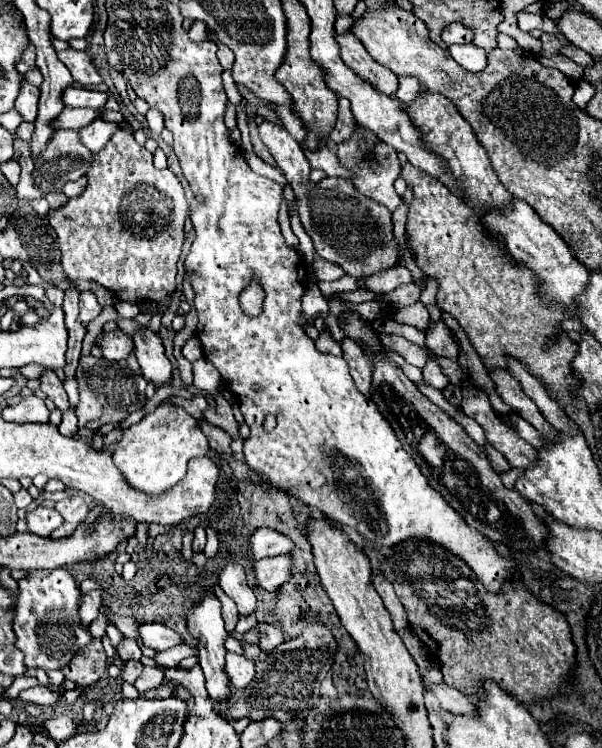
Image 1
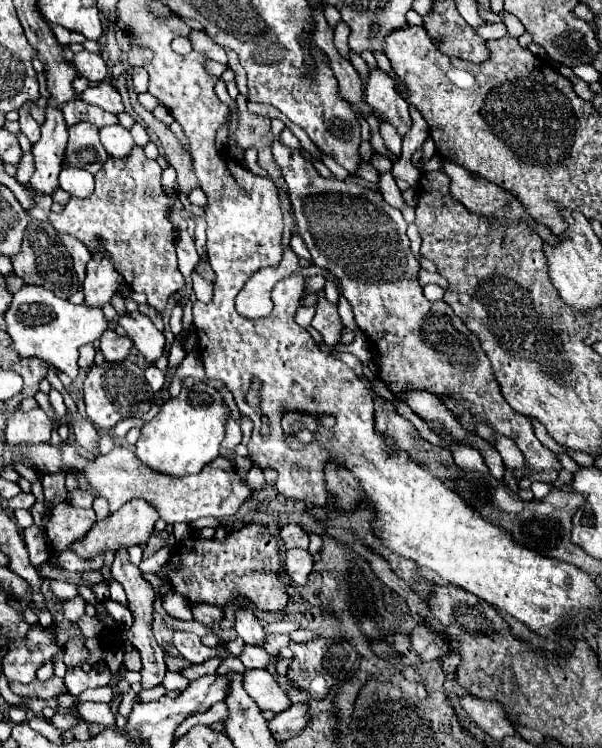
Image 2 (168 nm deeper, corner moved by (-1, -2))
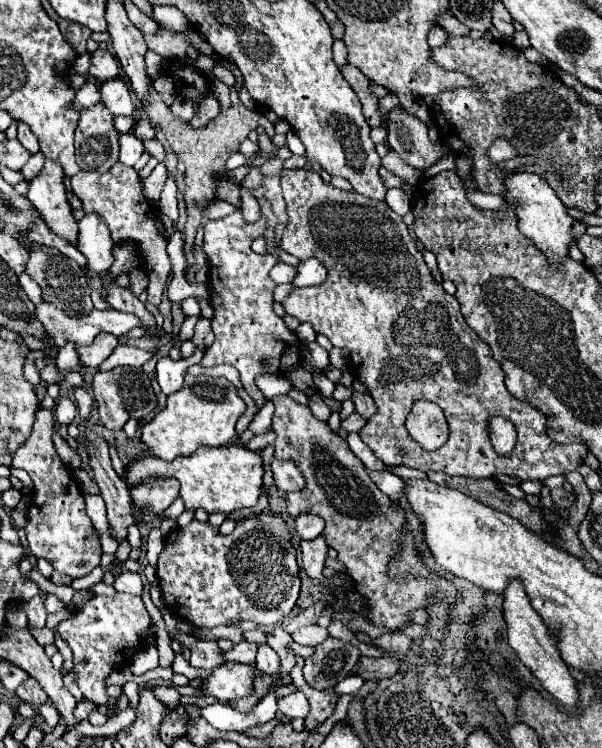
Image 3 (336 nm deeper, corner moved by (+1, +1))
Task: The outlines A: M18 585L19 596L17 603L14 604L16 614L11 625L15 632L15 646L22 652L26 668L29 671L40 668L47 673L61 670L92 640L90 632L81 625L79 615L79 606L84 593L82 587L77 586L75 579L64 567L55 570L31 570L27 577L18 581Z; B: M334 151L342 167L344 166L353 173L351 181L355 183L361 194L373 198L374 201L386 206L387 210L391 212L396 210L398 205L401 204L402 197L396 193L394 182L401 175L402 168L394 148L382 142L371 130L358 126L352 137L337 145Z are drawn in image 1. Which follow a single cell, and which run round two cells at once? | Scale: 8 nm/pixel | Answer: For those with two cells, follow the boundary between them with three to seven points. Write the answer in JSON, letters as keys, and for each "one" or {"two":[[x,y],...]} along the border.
{"A":"one","B":"one"}

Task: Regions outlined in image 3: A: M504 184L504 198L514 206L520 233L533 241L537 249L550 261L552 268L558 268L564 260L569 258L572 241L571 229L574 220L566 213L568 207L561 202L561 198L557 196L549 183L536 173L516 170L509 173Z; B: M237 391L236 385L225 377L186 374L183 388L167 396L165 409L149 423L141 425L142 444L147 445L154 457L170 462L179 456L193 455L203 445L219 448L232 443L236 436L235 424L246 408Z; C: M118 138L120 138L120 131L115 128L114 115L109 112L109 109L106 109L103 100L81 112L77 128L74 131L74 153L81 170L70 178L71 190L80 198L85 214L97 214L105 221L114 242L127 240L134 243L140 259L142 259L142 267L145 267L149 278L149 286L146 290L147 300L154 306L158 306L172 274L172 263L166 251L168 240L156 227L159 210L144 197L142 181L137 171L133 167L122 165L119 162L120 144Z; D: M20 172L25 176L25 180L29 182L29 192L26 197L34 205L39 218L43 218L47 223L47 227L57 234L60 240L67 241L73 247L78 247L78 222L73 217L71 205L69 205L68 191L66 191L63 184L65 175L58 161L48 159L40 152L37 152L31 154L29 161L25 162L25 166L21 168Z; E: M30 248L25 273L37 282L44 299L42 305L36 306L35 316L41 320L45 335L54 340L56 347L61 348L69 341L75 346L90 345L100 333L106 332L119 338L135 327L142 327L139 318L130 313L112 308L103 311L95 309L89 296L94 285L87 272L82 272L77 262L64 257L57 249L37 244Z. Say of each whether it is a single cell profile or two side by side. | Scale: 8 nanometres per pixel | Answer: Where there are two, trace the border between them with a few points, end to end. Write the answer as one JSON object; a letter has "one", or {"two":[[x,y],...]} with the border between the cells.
{"A":"one","B":"one","C":{"two":[[118,162],[108,171],[102,173],[96,170],[81,169]]},"D":{"two":[[46,158],[40,171],[28,181]]},"E":{"two":[[44,302],[51,302],[61,311],[72,317],[88,313],[94,308]]}}

